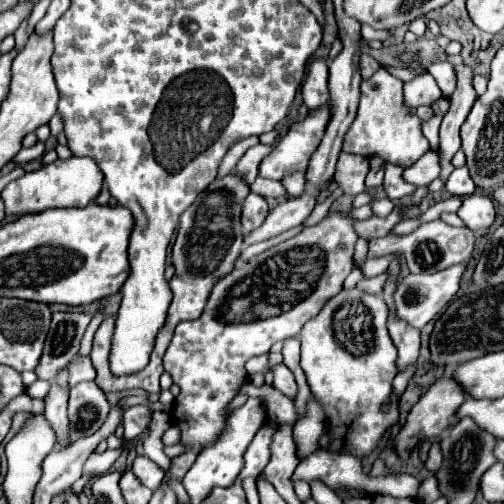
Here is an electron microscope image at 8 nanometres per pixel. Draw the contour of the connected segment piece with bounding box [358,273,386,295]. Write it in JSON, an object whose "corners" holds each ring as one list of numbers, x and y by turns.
{"corners":[[382,273,382,275,374,277,374,279,362,279,362,281,358,283,358,287,360,287,360,291,370,291,370,293,378,295,378,293,382,291,384,281,386,281,386,277,384,277,384,273]]}

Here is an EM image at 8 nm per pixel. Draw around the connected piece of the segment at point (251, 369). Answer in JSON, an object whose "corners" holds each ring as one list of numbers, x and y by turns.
{"corners":[[268,353,252,357,252,359,246,363,246,371,248,371,248,373,268,373,268,371,270,371,270,367,268,367]]}

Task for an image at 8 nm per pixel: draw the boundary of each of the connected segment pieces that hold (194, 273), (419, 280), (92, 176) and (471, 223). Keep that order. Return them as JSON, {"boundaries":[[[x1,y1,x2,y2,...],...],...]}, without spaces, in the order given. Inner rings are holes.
{"boundaries":[[[234,173,216,179,210,183,198,197,196,201,182,213,180,217,180,227,178,227,178,239,172,249,172,263,176,267,174,277,170,279,170,287,174,293,174,299,168,309,166,325,160,329,156,337,156,347,152,351,150,363,144,371,128,375,128,377,114,377,108,367,108,353,110,353,110,339,114,331,114,317,104,317,102,325,98,327,94,335,94,347,92,347,92,363,98,371,96,383,104,391,122,391,126,387,142,387,148,393,160,393,160,375,164,373,162,367,162,357,170,345,170,339,174,335,174,329,180,321,188,319,198,319,204,311,206,299,214,287,216,281,220,281,224,275,228,275,234,269,234,261,240,255,242,249,242,225,240,225,240,211,244,197,248,195,250,187]],[[458,263,452,265,444,271,436,271,432,275,408,275,404,279,398,281,398,289,394,293,394,301,396,301,396,311,400,319,406,319,410,325,422,329,428,321,432,321,444,307,446,303,452,301,452,297,458,293,460,289,460,277,466,271,466,263]],[[70,157,56,159,50,165,40,167,34,173,24,173,20,179,6,185,2,191,2,201,6,203,6,215,36,215,52,207,86,207,96,201,102,189,102,171,92,157]],[[472,193,466,195,462,199,462,205,458,209,458,217,466,223,466,227,474,229,482,229,482,227,490,227,494,223,494,205,492,199,480,193]]]}

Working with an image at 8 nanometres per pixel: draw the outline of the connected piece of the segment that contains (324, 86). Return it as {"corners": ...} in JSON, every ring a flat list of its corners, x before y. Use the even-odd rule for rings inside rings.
{"corners":[[314,59,308,65,308,73,302,81,302,99,308,109,316,109,330,99,326,59]]}

